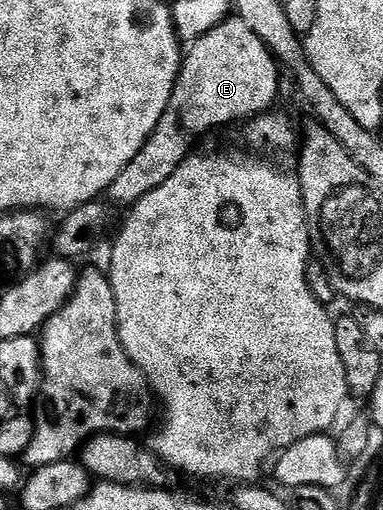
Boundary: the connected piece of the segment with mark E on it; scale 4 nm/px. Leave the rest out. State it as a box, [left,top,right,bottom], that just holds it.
[107,17,281,209]

